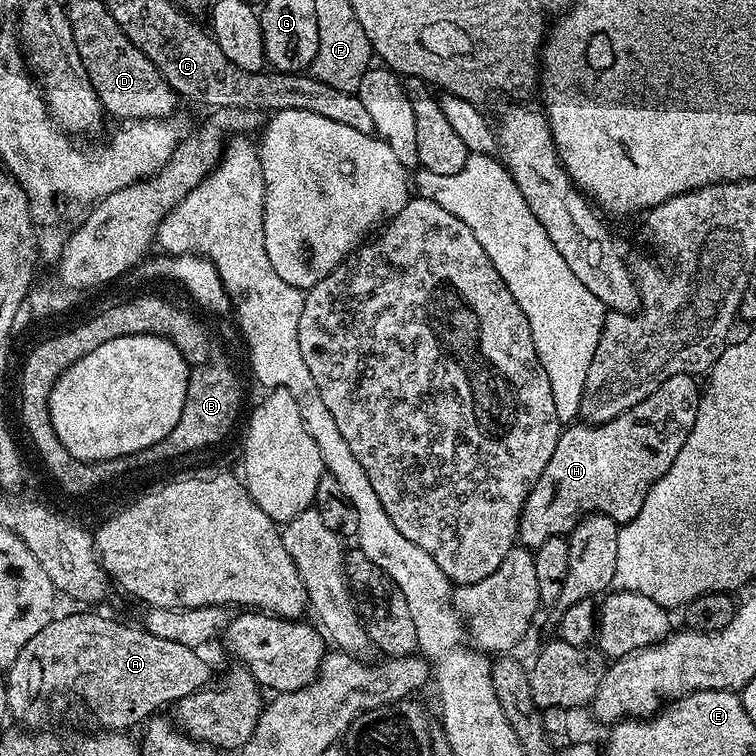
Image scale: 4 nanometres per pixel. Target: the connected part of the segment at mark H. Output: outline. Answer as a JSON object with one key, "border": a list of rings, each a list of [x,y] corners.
{"border":[[[674,374],[670,378],[666,378],[666,382],[662,382],[662,386],[658,386],[658,390],[654,390],[654,394],[642,398],[642,402],[638,402],[638,406],[618,414],[604,424],[576,422],[573,428],[565,427],[558,438],[558,446],[554,446],[554,454],[550,454],[550,462],[546,462],[546,470],[542,470],[538,482],[534,482],[534,486],[528,495],[528,500],[520,511],[519,543],[529,550],[535,550],[538,546],[542,546],[542,542],[546,542],[546,538],[554,538],[555,536],[567,537],[568,533],[576,527],[577,522],[584,519],[585,516],[591,516],[594,512],[601,512],[602,515],[609,516],[611,520],[615,520],[619,525],[626,524],[629,520],[632,520],[638,514],[645,494],[648,493],[654,481],[670,468],[674,458],[678,456],[678,450],[682,450],[682,442],[686,442],[686,438],[694,426],[694,418],[698,414],[702,391],[701,385],[699,383],[696,385],[696,380],[697,377],[692,374]]]}

